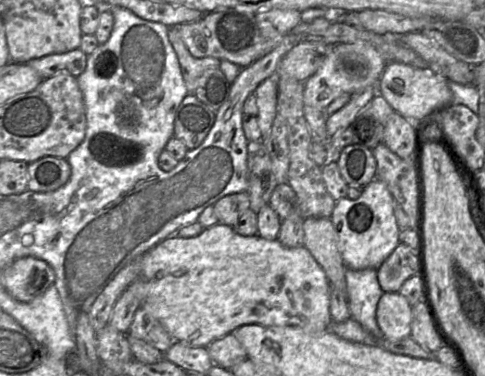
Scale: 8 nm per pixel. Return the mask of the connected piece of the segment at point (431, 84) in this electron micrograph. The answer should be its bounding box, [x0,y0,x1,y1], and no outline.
[377,62,453,127]

